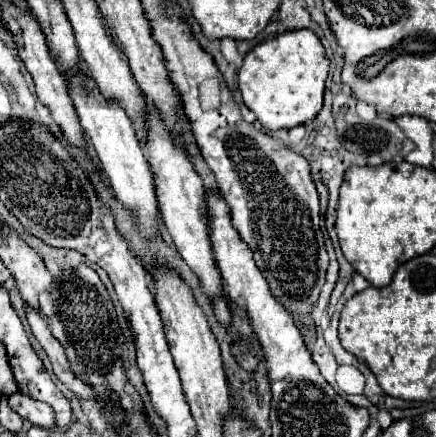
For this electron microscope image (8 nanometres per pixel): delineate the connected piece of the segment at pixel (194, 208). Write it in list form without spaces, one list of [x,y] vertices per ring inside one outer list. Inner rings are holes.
[[[150,104],[150,112],[152,112],[152,120],[150,120],[150,132],[146,136],[146,158],[148,158],[154,178],[156,178],[158,200],[162,204],[162,216],[166,220],[166,228],[168,228],[180,256],[190,266],[190,270],[198,276],[204,296],[210,298],[218,324],[228,328],[232,324],[232,312],[230,312],[228,298],[224,292],[224,278],[216,264],[214,248],[210,242],[210,228],[208,228],[210,218],[208,218],[208,204],[206,204],[206,196],[204,196],[202,178],[196,174],[196,170],[190,162],[190,156],[184,150],[174,146],[170,132],[164,128],[160,114],[152,104]]]

